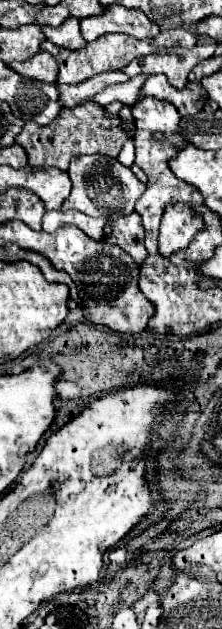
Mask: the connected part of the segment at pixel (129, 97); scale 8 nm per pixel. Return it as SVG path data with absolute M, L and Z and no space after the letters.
M138 74L134 78L130 78L128 82L122 82L122 84L114 84L114 86L108 86L104 88L100 94L96 94L92 100L106 106L114 100L120 100L122 104L126 106L134 106L140 98L140 90L142 90L142 84L146 82L146 74Z

